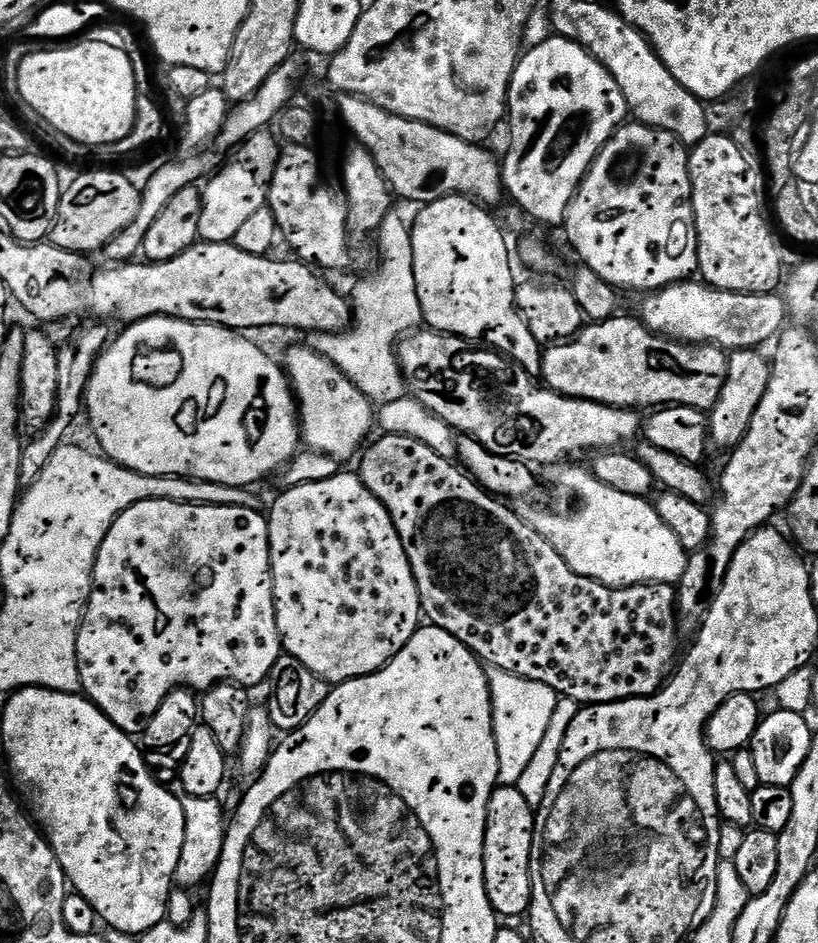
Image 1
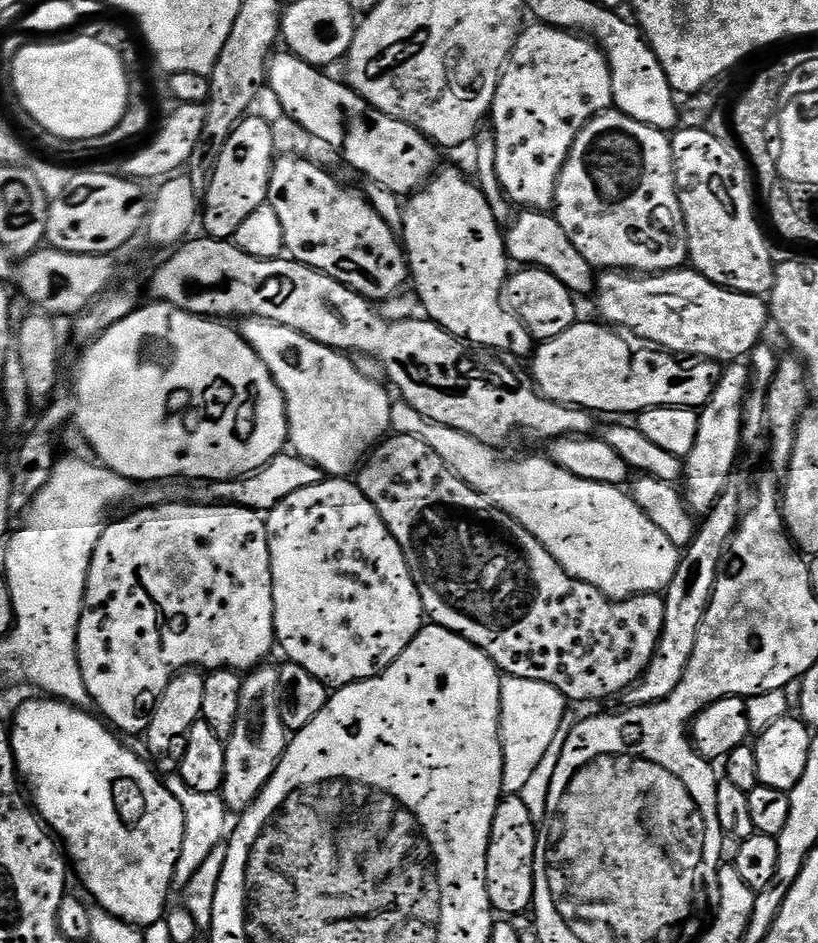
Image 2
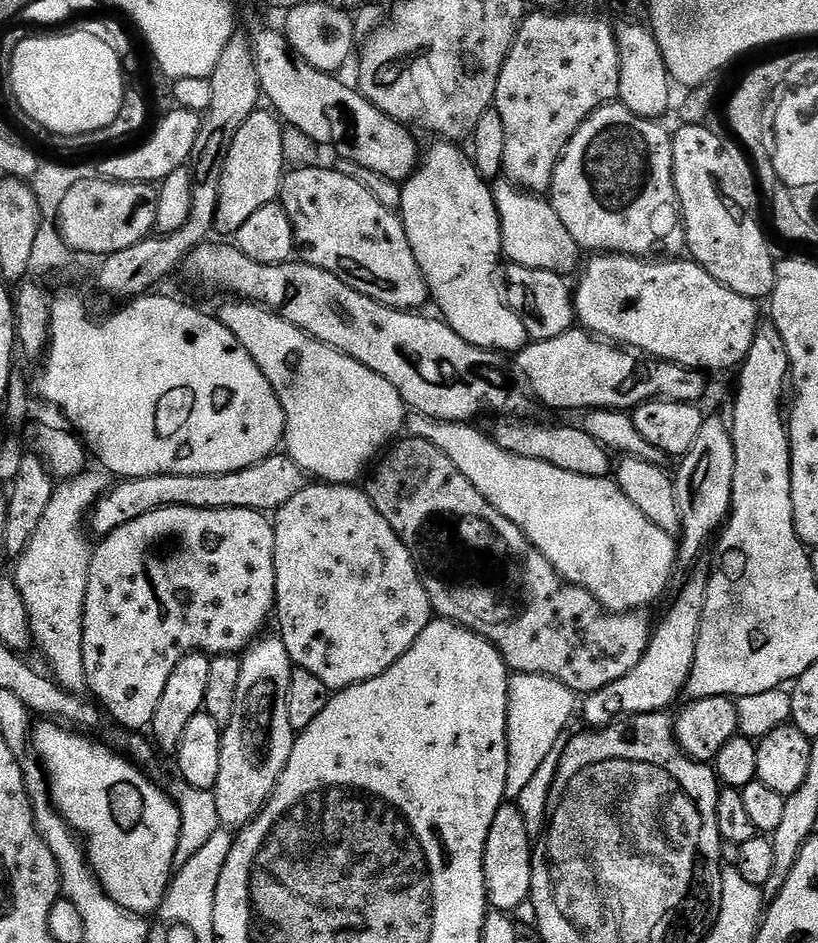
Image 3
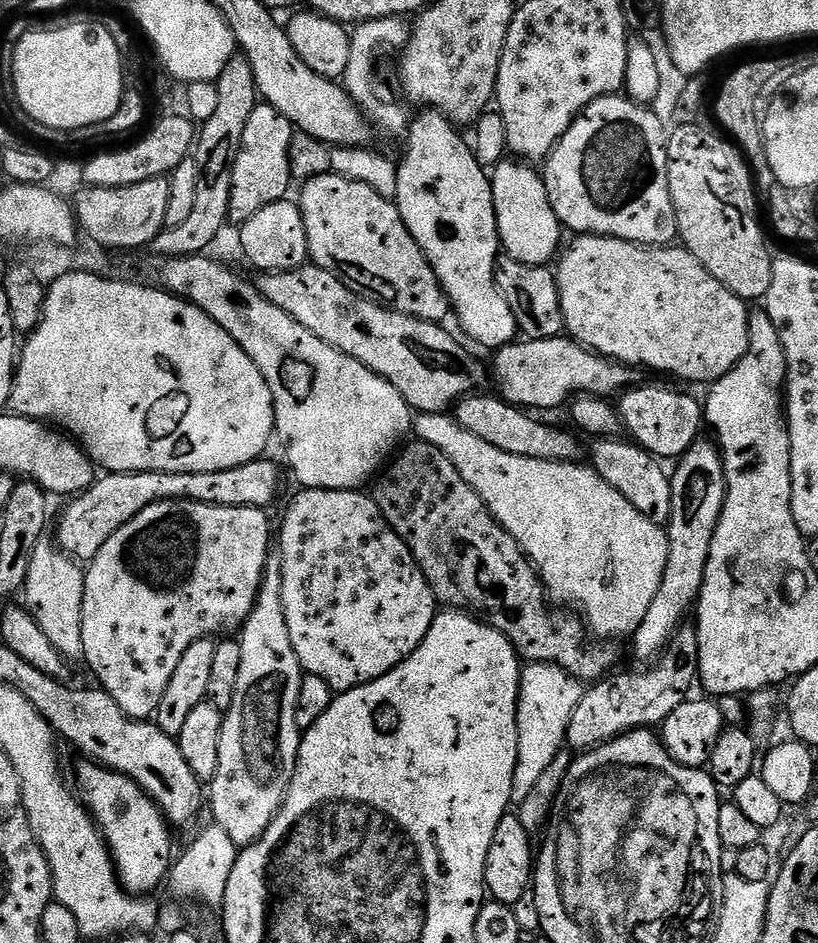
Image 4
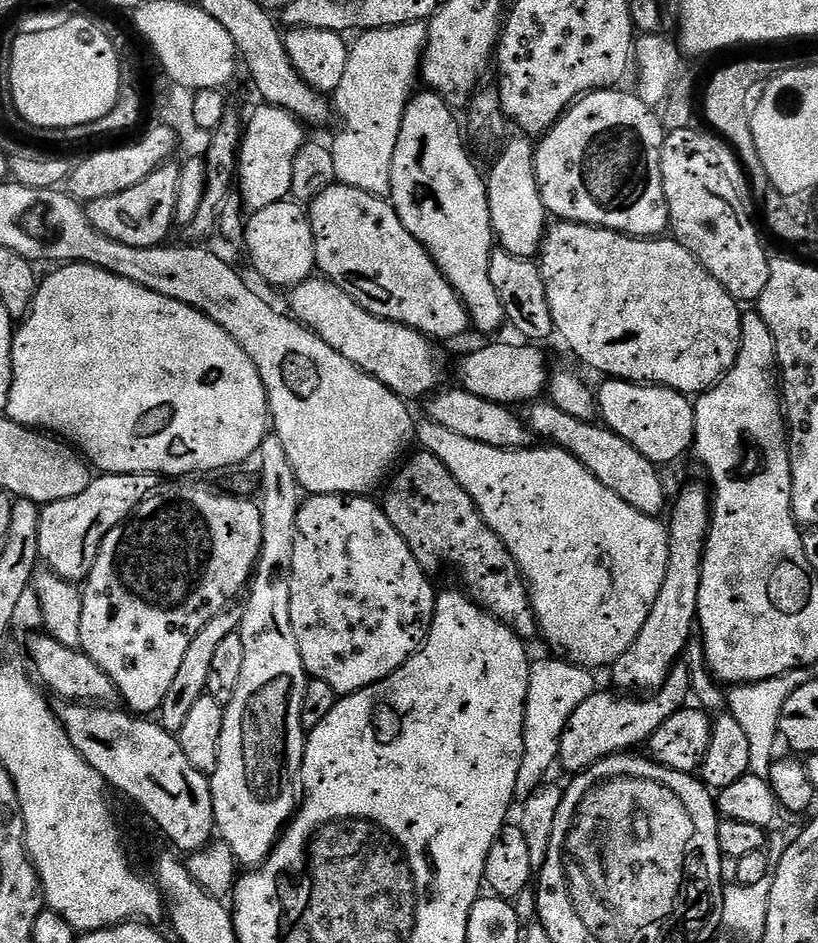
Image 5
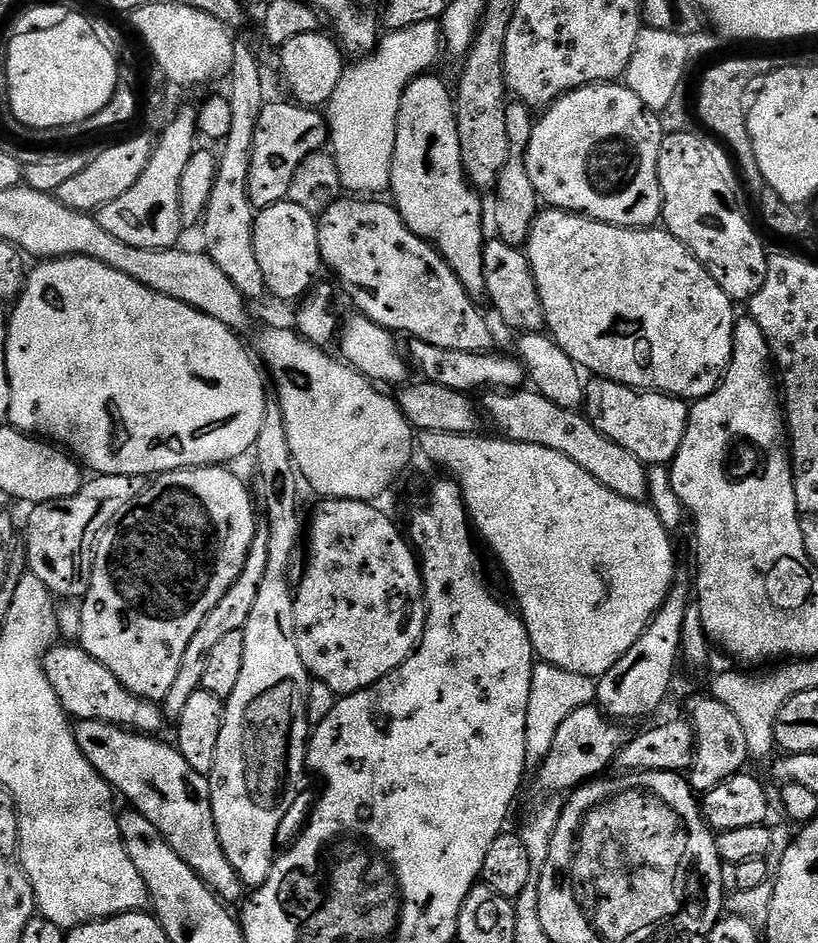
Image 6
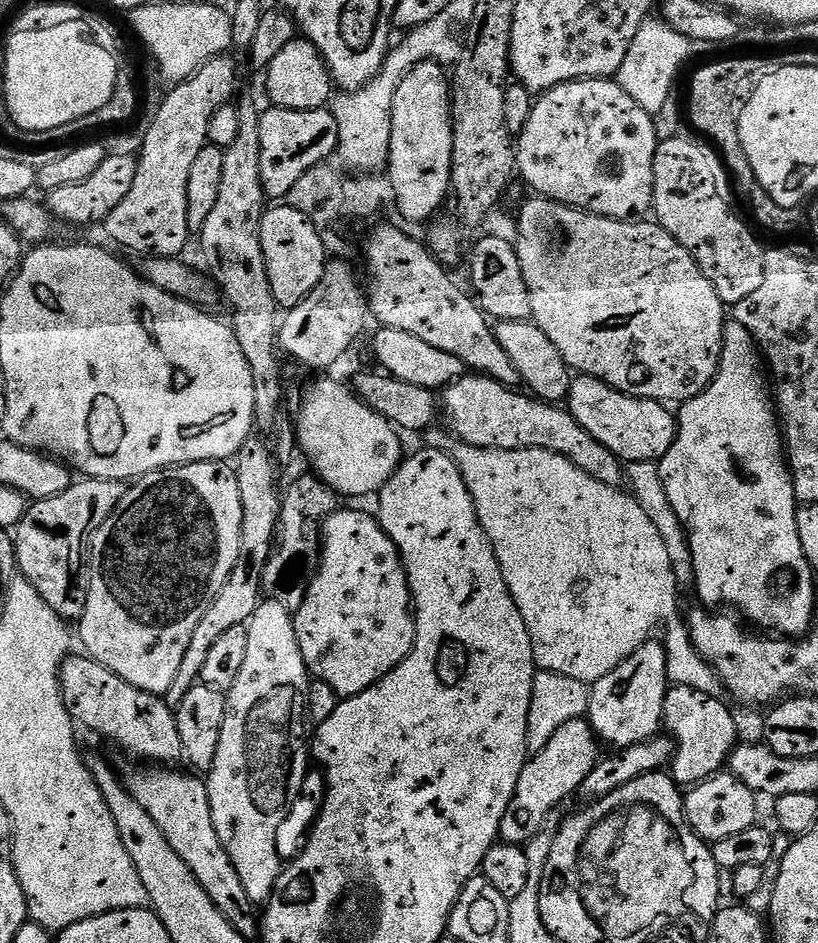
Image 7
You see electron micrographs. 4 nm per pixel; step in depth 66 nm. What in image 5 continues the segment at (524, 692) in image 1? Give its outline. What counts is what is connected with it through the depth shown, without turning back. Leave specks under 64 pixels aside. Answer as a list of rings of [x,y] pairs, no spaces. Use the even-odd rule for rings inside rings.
[[[552,658],[556,660],[540,660],[530,667],[530,680],[528,682],[528,693],[526,694],[526,714],[524,715],[524,757],[522,766],[518,770],[518,782],[516,783],[516,800],[528,800],[524,804],[524,809],[520,812],[518,826],[522,834],[526,834],[526,846],[530,846],[530,866],[534,870],[539,870],[548,857],[548,847],[550,846],[550,834],[554,834],[554,818],[558,814],[558,806],[562,806],[564,788],[556,784],[544,784],[537,792],[532,792],[548,776],[548,771],[557,767],[560,758],[560,743],[562,734],[570,722],[570,714],[586,702],[593,692],[597,691],[598,684],[589,669],[573,664],[571,660],[563,658]]]

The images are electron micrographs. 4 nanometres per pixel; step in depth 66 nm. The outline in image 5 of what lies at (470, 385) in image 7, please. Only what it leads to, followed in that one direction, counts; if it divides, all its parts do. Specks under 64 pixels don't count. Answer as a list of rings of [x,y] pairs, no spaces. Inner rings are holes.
[[[551,402],[529,403],[526,411],[528,411],[526,423],[533,437],[540,439],[541,436],[544,439],[541,441],[551,441],[563,452],[576,456],[578,462],[582,462],[582,466],[586,466],[586,470],[590,470],[590,474],[594,474],[594,478],[598,478],[598,482],[606,486],[606,490],[614,490],[614,494],[618,494],[622,502],[630,502],[634,510],[657,518],[665,515],[670,504],[670,497],[664,489],[661,469],[654,462],[650,462],[646,454],[638,454],[638,450],[634,450],[630,442],[618,438],[618,434],[605,428],[603,423],[574,418],[571,414],[558,410]]]

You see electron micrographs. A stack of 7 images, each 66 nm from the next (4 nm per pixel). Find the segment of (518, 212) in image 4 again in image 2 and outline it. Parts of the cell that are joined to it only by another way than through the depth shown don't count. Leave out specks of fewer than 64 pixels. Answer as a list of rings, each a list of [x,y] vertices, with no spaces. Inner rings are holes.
[[[542,210],[521,211],[515,224],[507,231],[506,247],[509,257],[515,263],[518,261],[518,264],[544,268],[554,274],[573,295],[583,298],[591,297],[595,293],[598,286],[595,268],[578,253],[561,224],[551,213]]]

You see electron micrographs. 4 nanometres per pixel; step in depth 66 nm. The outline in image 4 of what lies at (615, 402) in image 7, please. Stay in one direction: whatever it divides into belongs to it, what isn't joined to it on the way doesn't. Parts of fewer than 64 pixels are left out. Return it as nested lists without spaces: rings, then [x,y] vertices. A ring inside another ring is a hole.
[[[632,386],[619,397],[618,411],[621,425],[640,447],[657,458],[679,458],[696,443],[701,435],[702,404],[684,392],[671,392],[668,388],[636,388]]]

